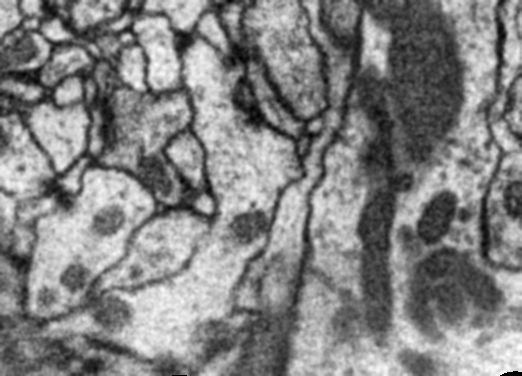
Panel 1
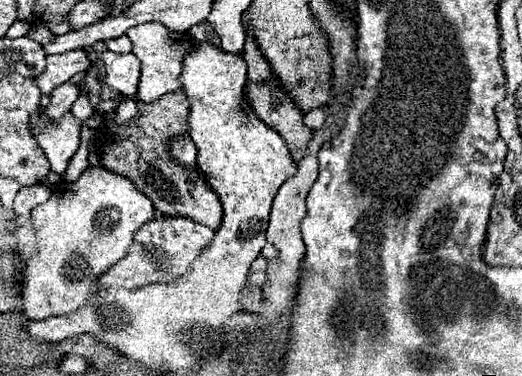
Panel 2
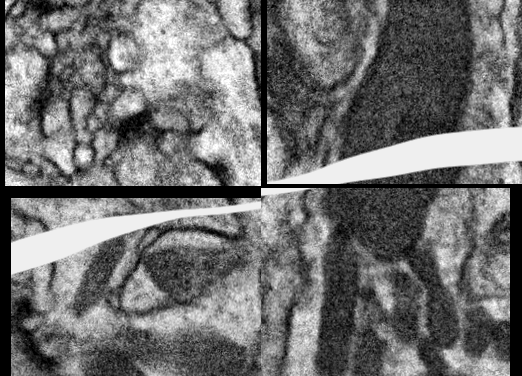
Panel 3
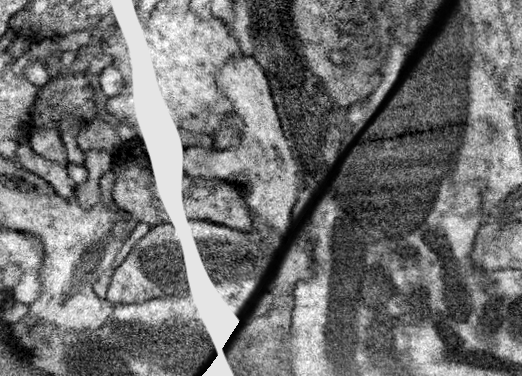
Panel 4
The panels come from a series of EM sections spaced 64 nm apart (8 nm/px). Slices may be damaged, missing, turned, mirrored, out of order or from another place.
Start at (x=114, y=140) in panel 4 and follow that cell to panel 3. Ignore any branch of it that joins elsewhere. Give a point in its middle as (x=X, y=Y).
(x=102, y=114)

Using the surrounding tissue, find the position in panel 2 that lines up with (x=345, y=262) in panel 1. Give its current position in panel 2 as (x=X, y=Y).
(x=341, y=262)

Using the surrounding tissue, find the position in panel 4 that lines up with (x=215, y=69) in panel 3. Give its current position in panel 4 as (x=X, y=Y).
(x=230, y=87)

